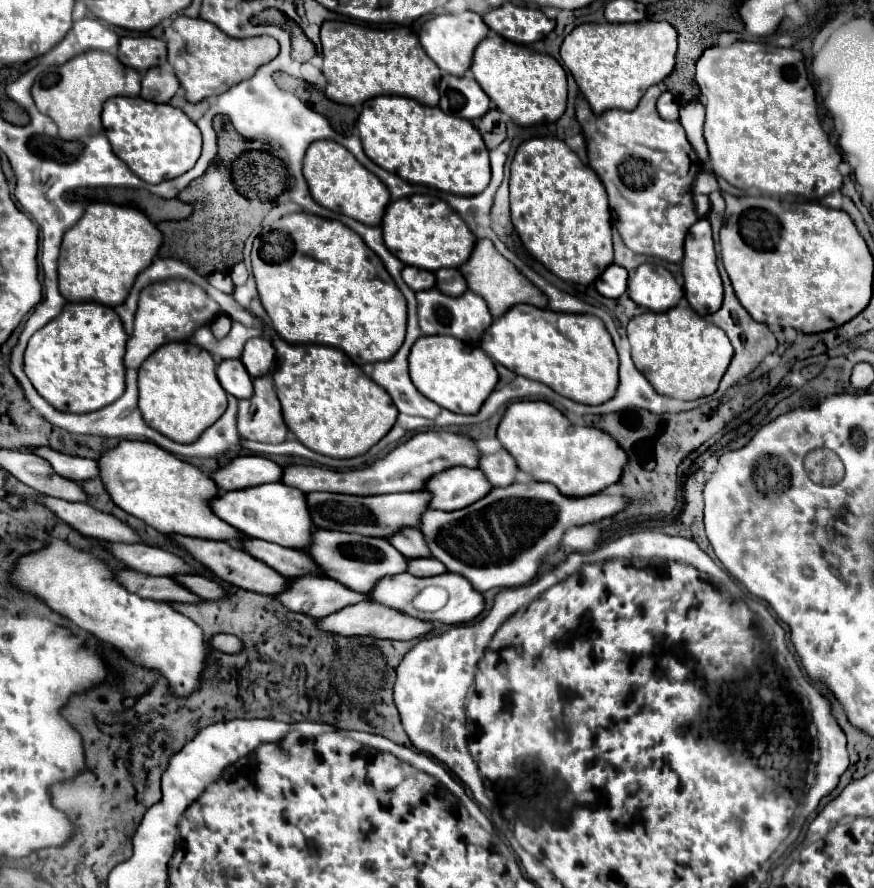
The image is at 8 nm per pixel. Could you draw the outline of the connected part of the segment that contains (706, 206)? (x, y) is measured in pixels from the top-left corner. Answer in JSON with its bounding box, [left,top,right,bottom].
[694,195,711,218]

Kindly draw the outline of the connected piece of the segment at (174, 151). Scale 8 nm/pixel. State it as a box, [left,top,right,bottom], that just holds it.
[102,97,200,183]

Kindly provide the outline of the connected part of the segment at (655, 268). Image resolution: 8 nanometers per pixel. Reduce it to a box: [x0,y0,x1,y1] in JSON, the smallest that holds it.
[628,263,684,313]

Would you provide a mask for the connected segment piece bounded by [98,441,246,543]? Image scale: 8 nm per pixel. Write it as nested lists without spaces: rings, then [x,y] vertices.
[[[120,441],[120,445],[102,455],[100,477],[112,497],[112,501],[146,521],[162,533],[176,533],[184,537],[212,539],[240,543],[246,539],[242,531],[222,521],[210,507],[212,499],[218,497],[220,487],[212,477],[202,473],[198,467],[174,457],[172,453],[156,447],[148,441]]]

